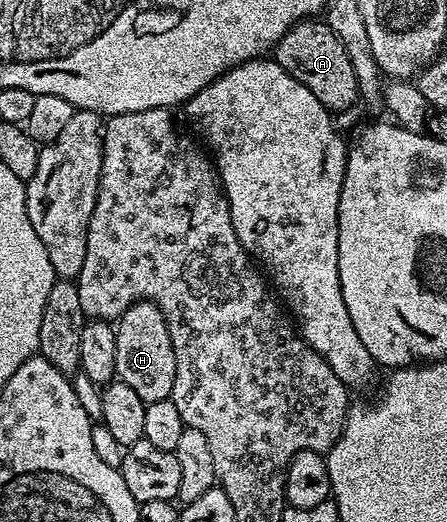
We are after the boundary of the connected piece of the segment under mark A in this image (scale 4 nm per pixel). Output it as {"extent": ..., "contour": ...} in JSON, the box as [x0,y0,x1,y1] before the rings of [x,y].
{"extent":[274,20,358,112],"contour":[[[305,20],[291,26],[286,36],[282,36],[282,40],[274,47],[274,61],[286,68],[286,72],[290,72],[298,84],[306,84],[306,88],[318,96],[318,100],[329,112],[357,105],[358,91],[350,56],[346,56],[346,48],[342,48],[338,36],[334,36],[327,22]]]}

